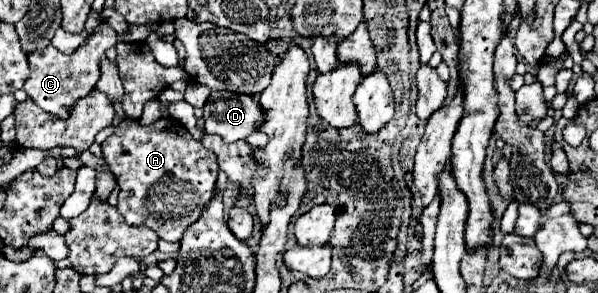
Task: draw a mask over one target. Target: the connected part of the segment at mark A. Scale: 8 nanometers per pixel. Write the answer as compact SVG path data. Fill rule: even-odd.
M128 118L114 128L114 134L102 142L104 160L120 184L118 212L130 226L148 226L162 240L180 242L188 226L200 218L210 198L214 196L214 184L218 176L218 162L212 150L206 150L192 134L174 118L160 118L152 126L138 126L136 120Z

